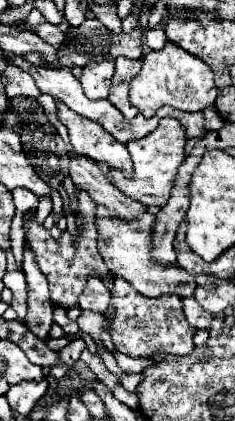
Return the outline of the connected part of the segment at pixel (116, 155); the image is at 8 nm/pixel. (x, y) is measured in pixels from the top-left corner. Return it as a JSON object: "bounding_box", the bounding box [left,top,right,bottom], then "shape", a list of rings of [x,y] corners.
{"bounding_box":[57,102,133,176],"shape":[[[57,102],[57,118],[67,126],[71,146],[77,154],[103,162],[109,168],[119,168],[125,176],[133,176],[133,164],[127,148],[109,136],[109,132],[99,124],[71,112],[63,102]]]}

